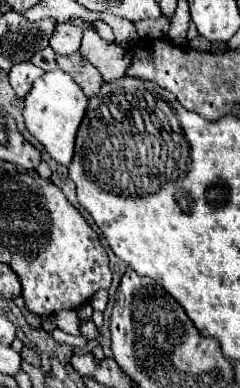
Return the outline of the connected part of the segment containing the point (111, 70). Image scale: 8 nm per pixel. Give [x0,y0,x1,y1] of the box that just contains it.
[69,19,131,81]

